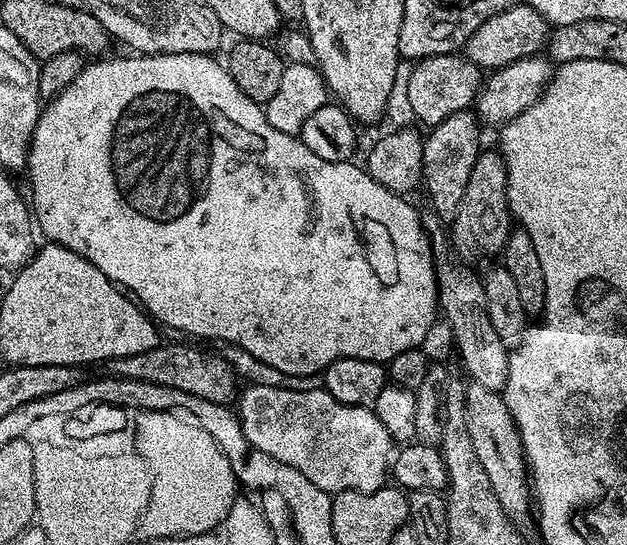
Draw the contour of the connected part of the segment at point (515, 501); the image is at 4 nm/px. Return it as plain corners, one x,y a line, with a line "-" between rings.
471,384
467,387
465,408
469,424
469,440
473,440
477,460
481,460
485,476
489,476
489,484
493,484
493,492
501,508
505,508
505,512
516,526
526,527
526,522
530,518
532,521
533,518
533,490
529,485
529,467
527,456
523,452
523,441
506,400
500,391

